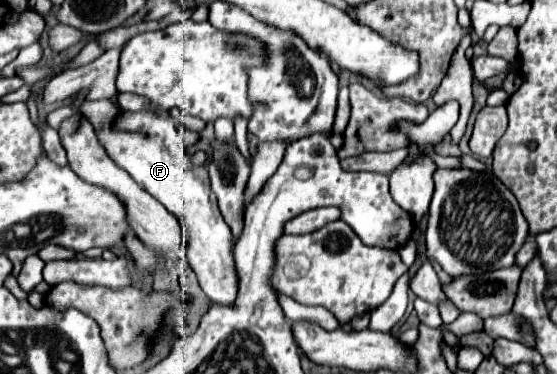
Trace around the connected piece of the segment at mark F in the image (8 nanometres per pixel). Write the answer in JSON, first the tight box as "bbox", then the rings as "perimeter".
{"bbox":[97,129,239,305],"perimeter":[[[105,129],[97,133],[97,137],[117,167],[125,169],[149,195],[175,213],[181,225],[185,225],[185,233],[189,233],[191,243],[187,249],[187,261],[195,271],[205,295],[219,305],[235,305],[239,289],[239,275],[233,259],[235,237],[217,209],[217,197],[211,191],[207,169],[189,165],[189,157],[183,149],[169,147],[159,137],[117,133],[113,129]]]}

